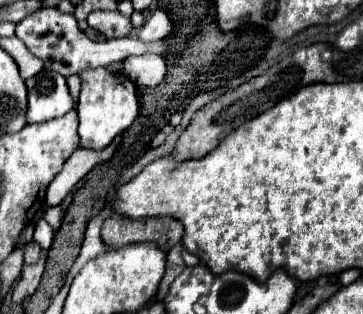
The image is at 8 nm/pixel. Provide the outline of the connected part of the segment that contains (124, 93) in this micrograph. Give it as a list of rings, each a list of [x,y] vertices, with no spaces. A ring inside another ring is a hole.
[[[97,67],[91,71],[81,71],[83,79],[77,111],[79,111],[79,137],[81,147],[85,149],[105,149],[121,131],[125,131],[139,113],[137,87],[125,77],[107,71],[105,67]]]

